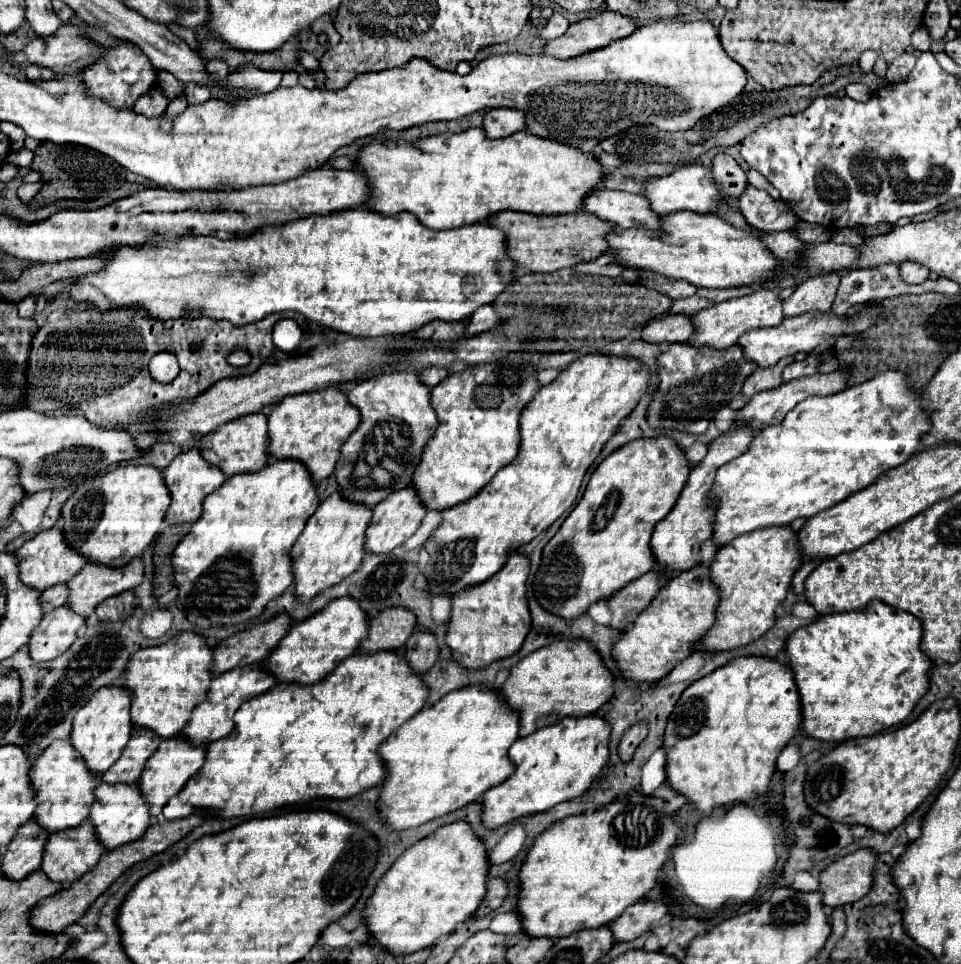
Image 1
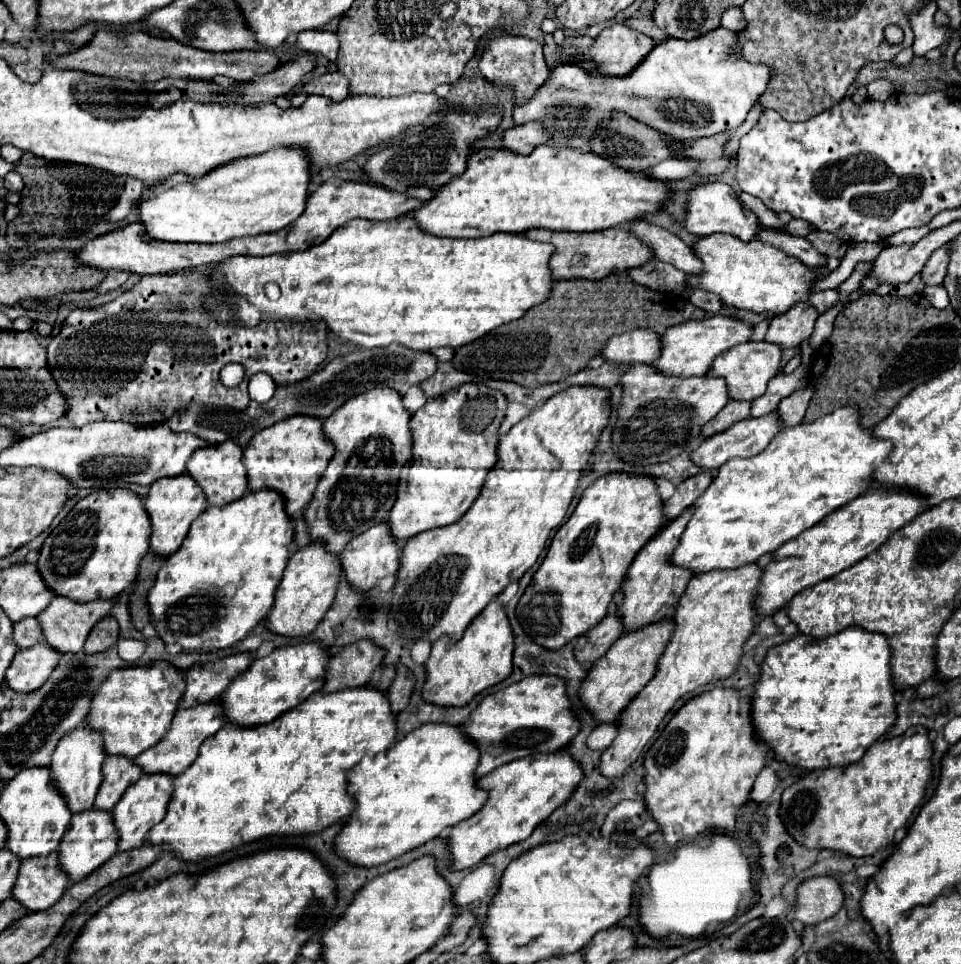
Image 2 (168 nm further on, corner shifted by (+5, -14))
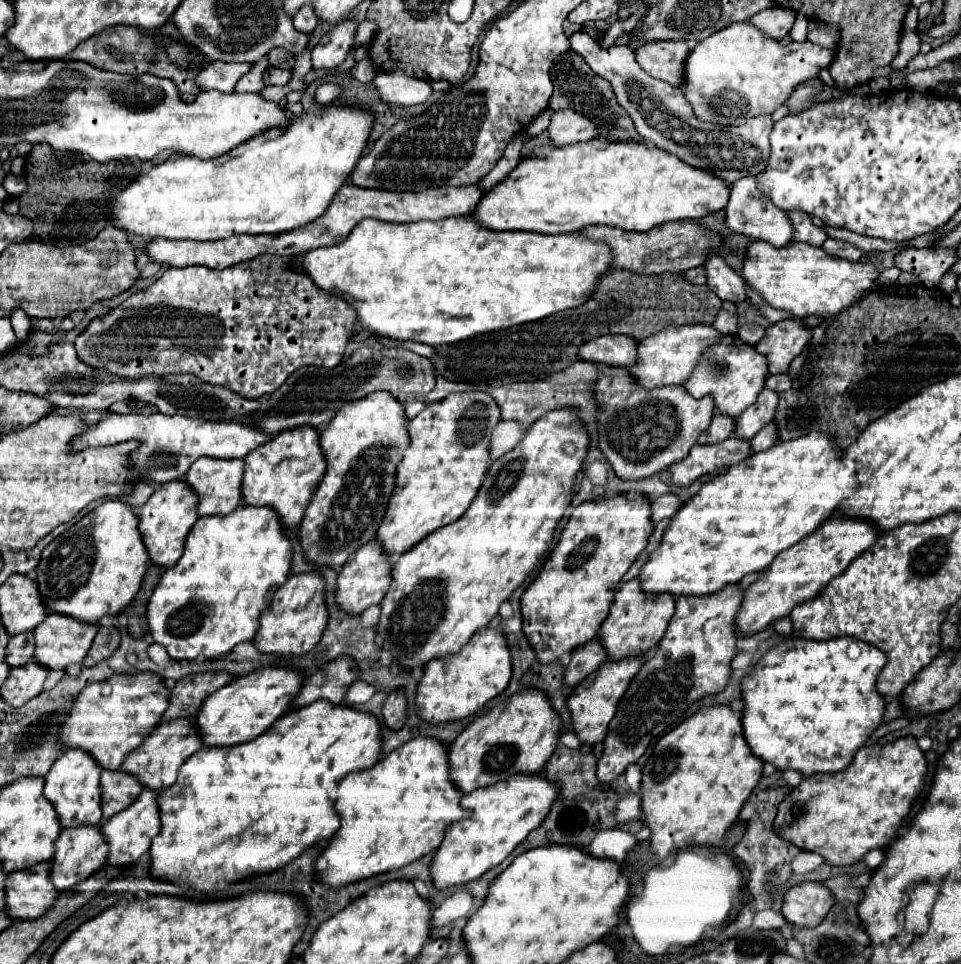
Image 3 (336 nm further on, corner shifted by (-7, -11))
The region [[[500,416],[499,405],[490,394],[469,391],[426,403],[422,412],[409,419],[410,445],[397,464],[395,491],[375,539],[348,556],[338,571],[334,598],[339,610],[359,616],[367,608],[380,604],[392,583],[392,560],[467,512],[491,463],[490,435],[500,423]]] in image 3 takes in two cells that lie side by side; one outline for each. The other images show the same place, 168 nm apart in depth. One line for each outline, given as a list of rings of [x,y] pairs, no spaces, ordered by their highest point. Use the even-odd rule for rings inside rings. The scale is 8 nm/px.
[[[469,391],[426,403],[422,412],[409,419],[410,445],[397,464],[395,491],[375,534],[386,556],[397,558],[467,512],[491,463],[490,435],[500,416],[499,405],[490,394]]]
[[[376,539],[364,544],[359,550],[348,556],[348,560],[338,571],[338,582],[334,588],[336,606],[347,615],[359,616],[364,610],[380,604],[388,593],[391,579],[391,563],[393,558],[386,556]]]

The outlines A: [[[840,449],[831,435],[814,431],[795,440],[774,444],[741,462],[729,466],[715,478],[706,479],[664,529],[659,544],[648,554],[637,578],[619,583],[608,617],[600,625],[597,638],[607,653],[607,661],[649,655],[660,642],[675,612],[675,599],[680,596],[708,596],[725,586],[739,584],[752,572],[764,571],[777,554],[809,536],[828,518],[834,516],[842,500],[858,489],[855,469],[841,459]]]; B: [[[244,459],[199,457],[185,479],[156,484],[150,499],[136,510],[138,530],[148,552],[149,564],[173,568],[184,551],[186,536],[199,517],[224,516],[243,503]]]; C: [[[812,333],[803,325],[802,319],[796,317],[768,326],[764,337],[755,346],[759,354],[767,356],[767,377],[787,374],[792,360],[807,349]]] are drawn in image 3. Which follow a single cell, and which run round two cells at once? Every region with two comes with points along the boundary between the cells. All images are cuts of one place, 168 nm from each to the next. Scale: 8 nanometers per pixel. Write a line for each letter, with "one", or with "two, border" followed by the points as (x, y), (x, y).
A: two, border (637, 578), (639, 586), (647, 594), (668, 593), (675, 598)
B: two, border (183, 480), (195, 494), (196, 514), (198, 517)
C: one

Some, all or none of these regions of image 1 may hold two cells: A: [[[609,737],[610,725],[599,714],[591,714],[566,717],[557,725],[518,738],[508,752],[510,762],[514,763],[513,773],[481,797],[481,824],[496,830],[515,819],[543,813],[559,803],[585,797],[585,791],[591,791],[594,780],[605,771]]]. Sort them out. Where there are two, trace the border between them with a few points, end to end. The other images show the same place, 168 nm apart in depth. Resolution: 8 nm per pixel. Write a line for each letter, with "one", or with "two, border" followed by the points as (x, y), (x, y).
A: one

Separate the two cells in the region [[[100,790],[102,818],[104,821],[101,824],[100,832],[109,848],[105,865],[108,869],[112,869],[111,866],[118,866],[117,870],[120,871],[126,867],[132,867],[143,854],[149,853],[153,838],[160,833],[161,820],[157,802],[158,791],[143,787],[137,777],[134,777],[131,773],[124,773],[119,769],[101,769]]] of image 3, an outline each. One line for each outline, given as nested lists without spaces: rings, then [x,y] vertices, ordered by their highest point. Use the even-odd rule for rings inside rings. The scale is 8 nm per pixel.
[[[101,769],[100,790],[102,818],[105,822],[135,803],[145,787],[131,773],[119,769]]]
[[[145,788],[135,803],[101,824],[101,836],[104,837],[109,848],[105,861],[108,869],[112,869],[111,866],[118,866],[117,870],[120,871],[126,867],[132,867],[143,854],[149,853],[153,838],[160,833],[161,820],[157,798],[158,791]]]

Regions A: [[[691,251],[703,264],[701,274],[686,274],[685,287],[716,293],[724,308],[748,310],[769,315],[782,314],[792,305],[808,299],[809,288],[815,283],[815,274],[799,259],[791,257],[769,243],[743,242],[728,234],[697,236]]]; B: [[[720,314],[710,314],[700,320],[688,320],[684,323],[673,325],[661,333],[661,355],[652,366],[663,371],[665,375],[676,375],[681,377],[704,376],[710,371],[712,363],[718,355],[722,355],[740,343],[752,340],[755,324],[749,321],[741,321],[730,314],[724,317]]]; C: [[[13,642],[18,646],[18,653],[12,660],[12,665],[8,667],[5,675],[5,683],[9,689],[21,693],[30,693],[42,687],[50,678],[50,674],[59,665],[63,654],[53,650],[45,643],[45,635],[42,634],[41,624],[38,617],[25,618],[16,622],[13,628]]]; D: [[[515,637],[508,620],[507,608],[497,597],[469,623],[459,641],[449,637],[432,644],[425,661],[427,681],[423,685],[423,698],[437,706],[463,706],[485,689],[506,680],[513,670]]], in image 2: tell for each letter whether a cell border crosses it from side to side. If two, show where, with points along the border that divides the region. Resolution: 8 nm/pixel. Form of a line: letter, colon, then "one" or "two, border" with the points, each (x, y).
A: one
B: one
C: two, border (44, 640), (26, 649), (19, 650)
D: one

